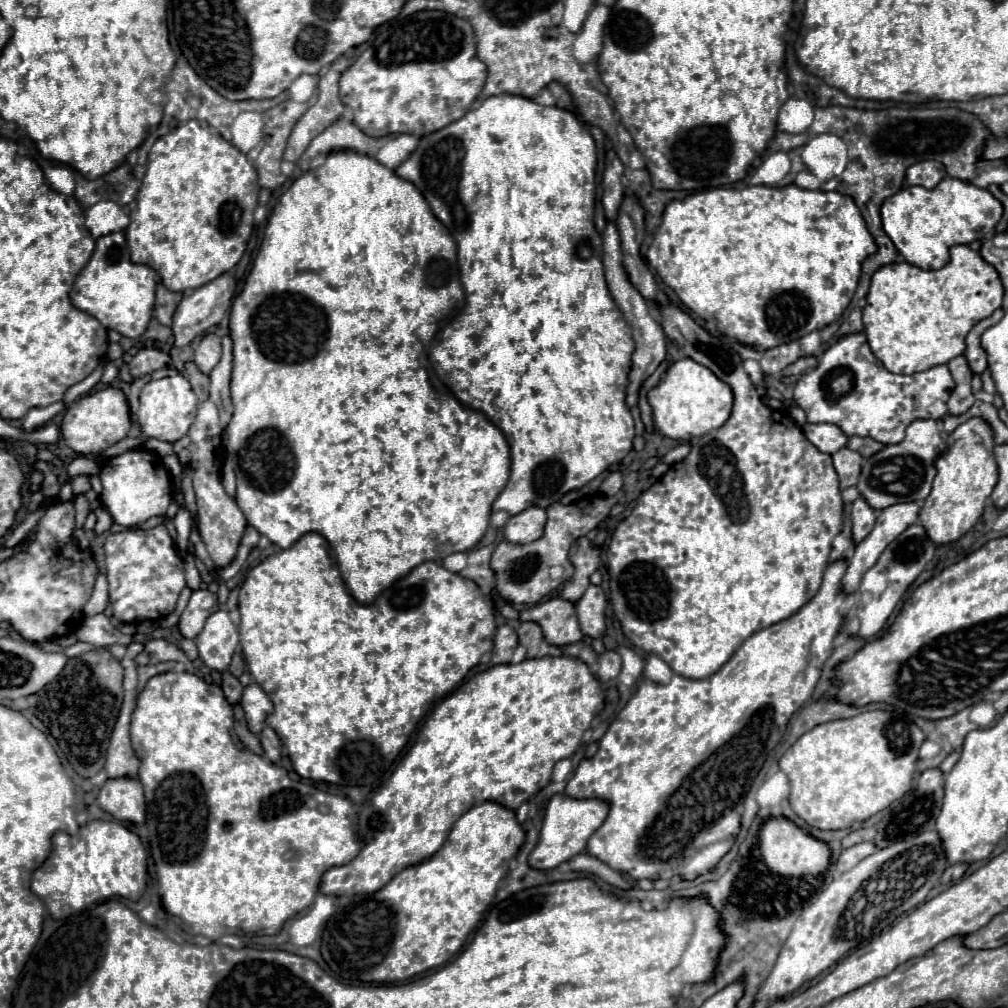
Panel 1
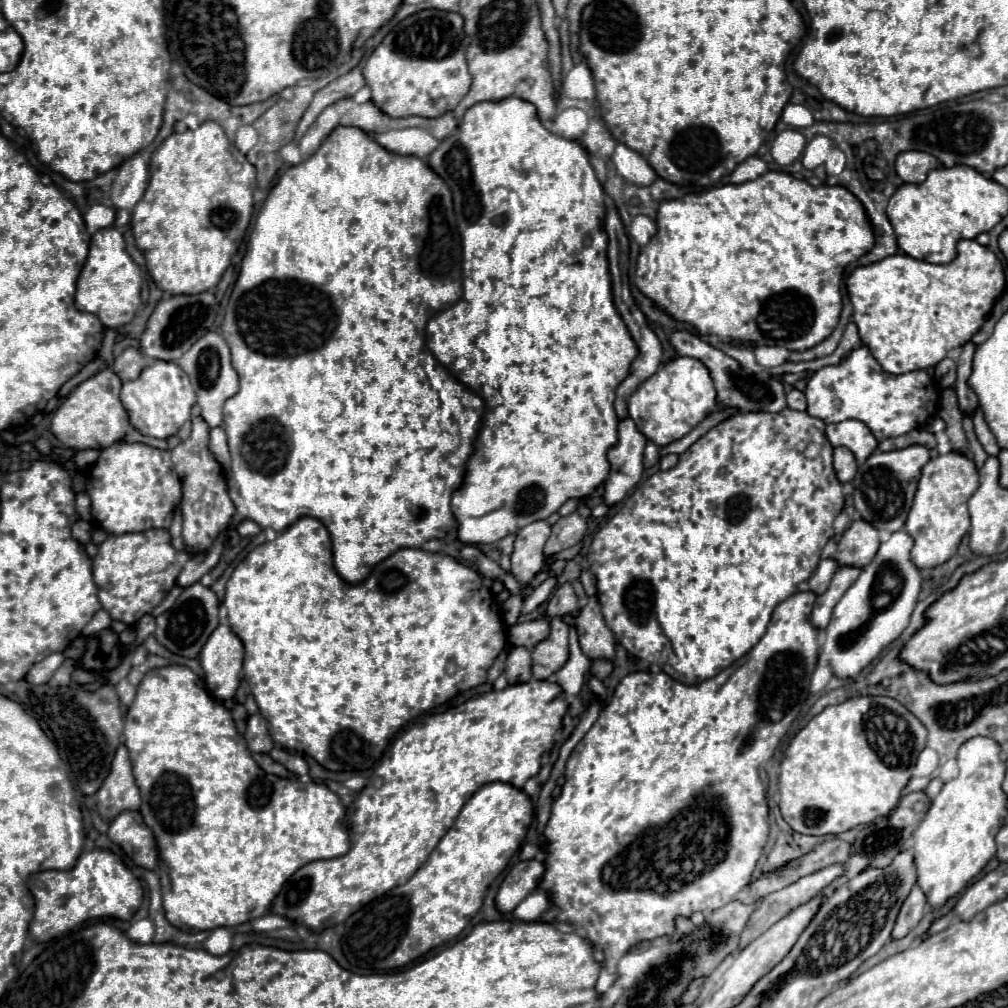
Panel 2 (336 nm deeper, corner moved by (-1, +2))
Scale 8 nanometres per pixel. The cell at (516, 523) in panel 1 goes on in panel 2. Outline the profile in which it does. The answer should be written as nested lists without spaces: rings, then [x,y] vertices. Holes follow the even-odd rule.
[[[544,520],[532,522],[526,528],[522,528],[514,542],[512,552],[512,576],[528,584],[544,566],[544,544],[550,536],[550,524]]]

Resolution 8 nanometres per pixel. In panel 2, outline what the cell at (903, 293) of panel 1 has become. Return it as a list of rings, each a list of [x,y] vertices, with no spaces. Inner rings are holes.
[[[960,240],[958,256],[950,264],[930,264],[906,254],[894,254],[880,262],[858,266],[846,280],[848,296],[854,308],[852,320],[858,326],[862,344],[872,352],[878,364],[890,374],[934,368],[952,348],[964,346],[984,324],[994,302],[1006,290],[1002,262],[992,250],[976,240]]]

